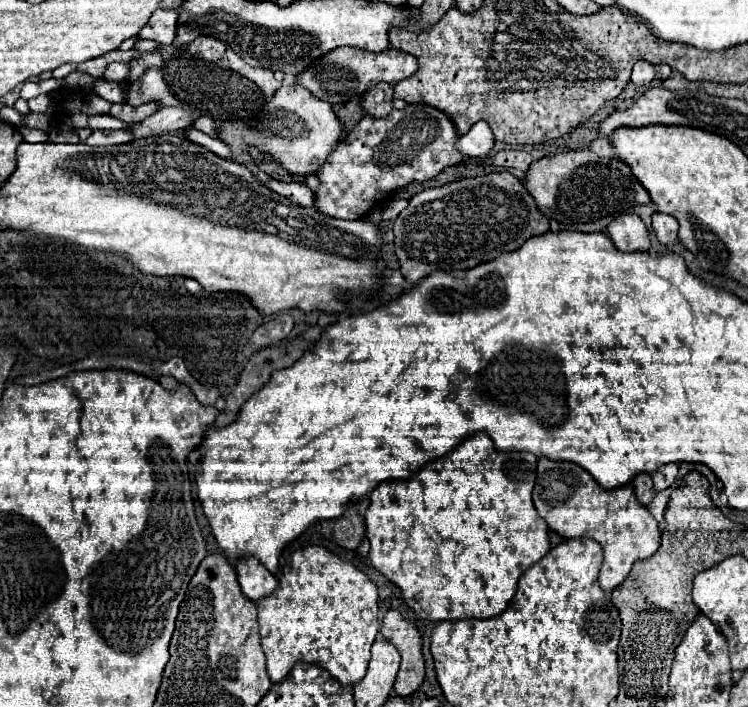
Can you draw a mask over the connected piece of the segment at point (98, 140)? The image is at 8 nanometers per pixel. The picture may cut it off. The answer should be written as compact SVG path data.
M94 130L86 144L90 146L114 146L114 144L128 144L134 140L134 134L128 130Z

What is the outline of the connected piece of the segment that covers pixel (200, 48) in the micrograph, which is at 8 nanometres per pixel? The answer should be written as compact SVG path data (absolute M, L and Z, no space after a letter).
M198 36L194 42L188 44L188 52L194 56L194 58L200 58L200 60L206 60L206 62L216 62L224 56L226 52L226 46L216 40L216 38L210 38L210 36Z

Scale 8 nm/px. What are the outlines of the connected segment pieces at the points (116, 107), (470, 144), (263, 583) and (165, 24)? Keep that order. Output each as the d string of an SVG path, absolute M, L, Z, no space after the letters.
M148 102L148 104L142 104L138 108L132 108L130 104L112 104L110 116L124 120L124 122L140 122L140 120L148 118L150 114L154 114L158 108L160 108L158 102Z
M484 120L476 122L474 128L468 134L460 136L456 142L456 150L460 150L462 156L466 158L482 158L492 148L494 148L494 136L490 126Z
M242 558L242 562L236 562L236 574L242 592L254 602L278 586L276 576L268 572L262 562L258 562L258 558Z
M156 10L146 26L138 32L140 40L154 40L158 44L172 44L178 24L178 12L176 10Z

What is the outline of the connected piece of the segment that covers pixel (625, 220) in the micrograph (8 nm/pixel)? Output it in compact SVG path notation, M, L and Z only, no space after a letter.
M618 214L608 224L608 236L620 252L646 252L650 248L648 230L636 214Z

